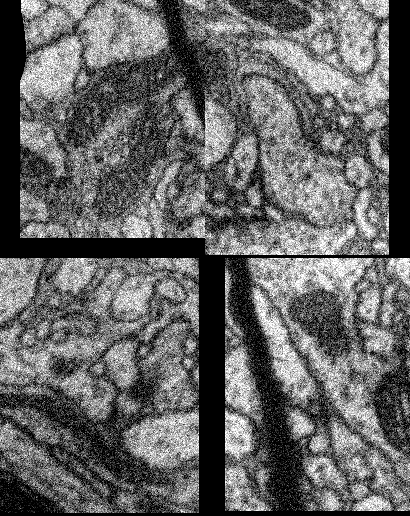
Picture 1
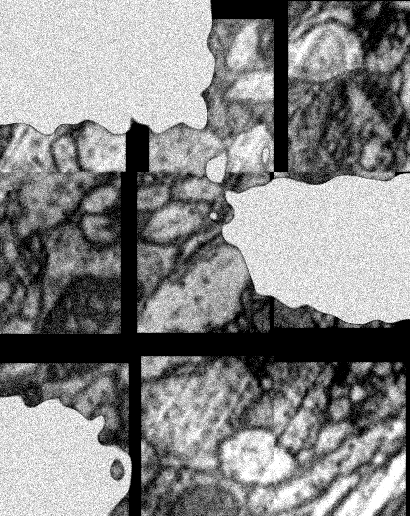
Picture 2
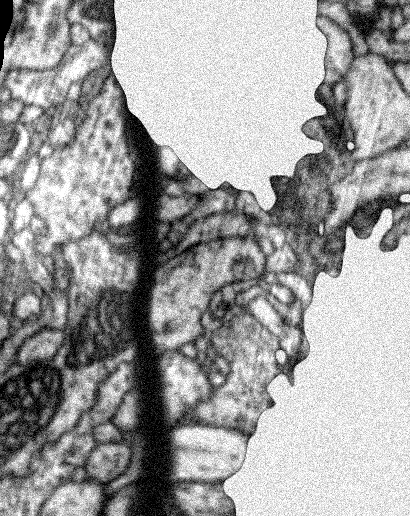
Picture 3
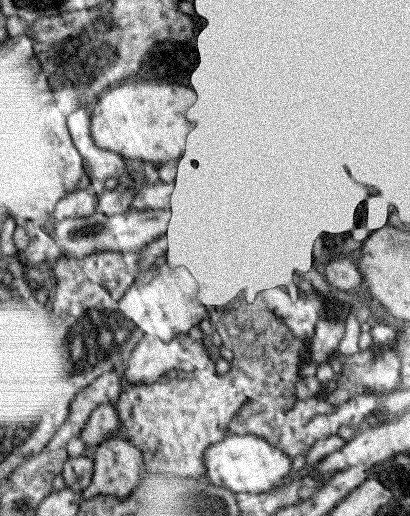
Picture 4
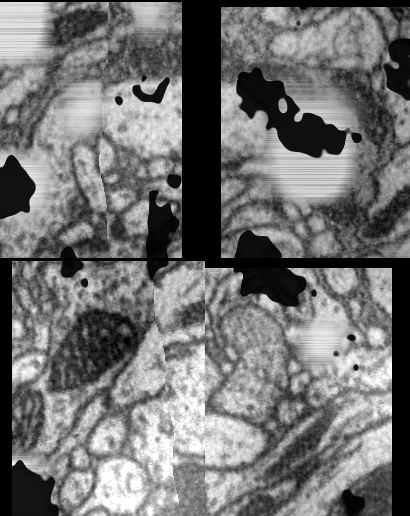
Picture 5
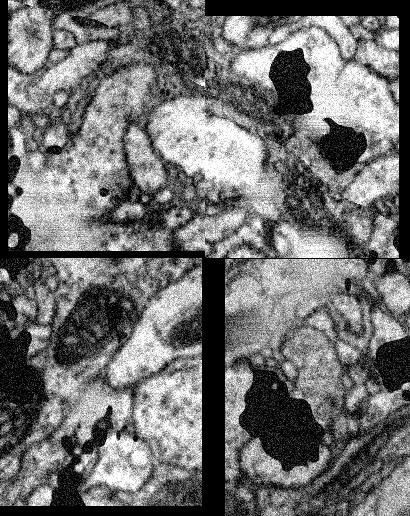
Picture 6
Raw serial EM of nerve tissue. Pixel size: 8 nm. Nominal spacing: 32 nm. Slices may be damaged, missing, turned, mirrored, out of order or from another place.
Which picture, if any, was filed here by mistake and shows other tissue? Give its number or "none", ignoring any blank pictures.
none

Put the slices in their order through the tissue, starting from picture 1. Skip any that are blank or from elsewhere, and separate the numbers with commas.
1, 6, 5, 3, 2, 4

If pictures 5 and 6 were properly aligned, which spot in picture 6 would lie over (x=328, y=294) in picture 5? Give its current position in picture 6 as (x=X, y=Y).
(x=385, y=312)

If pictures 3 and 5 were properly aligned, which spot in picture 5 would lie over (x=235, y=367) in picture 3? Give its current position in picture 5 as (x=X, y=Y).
(x=239, y=355)

